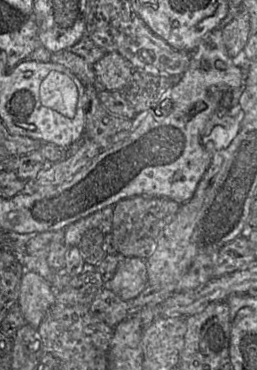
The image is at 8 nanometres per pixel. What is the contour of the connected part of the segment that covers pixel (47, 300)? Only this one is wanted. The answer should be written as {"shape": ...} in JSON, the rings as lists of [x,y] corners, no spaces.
{"shape":[[[26,270],[21,278],[17,303],[26,323],[38,328],[46,313],[56,303],[56,291],[41,275]]]}

